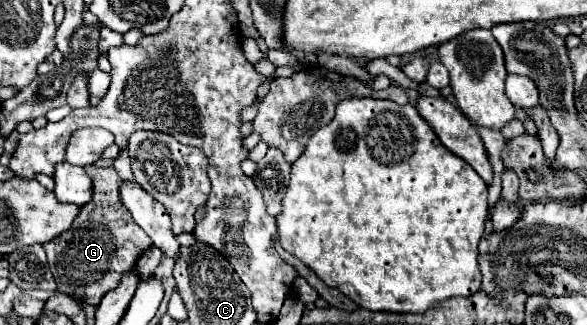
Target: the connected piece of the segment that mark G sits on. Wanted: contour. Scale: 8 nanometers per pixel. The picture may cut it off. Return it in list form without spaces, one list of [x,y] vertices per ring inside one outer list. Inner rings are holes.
[[[86,165],[84,169],[92,179],[94,199],[80,209],[72,227],[56,239],[44,243],[44,249],[58,283],[58,291],[78,295],[88,305],[98,305],[110,289],[118,287],[122,275],[136,265],[138,257],[152,247],[152,241],[134,223],[130,211],[126,211],[120,197],[122,179],[116,169],[96,165]]]

